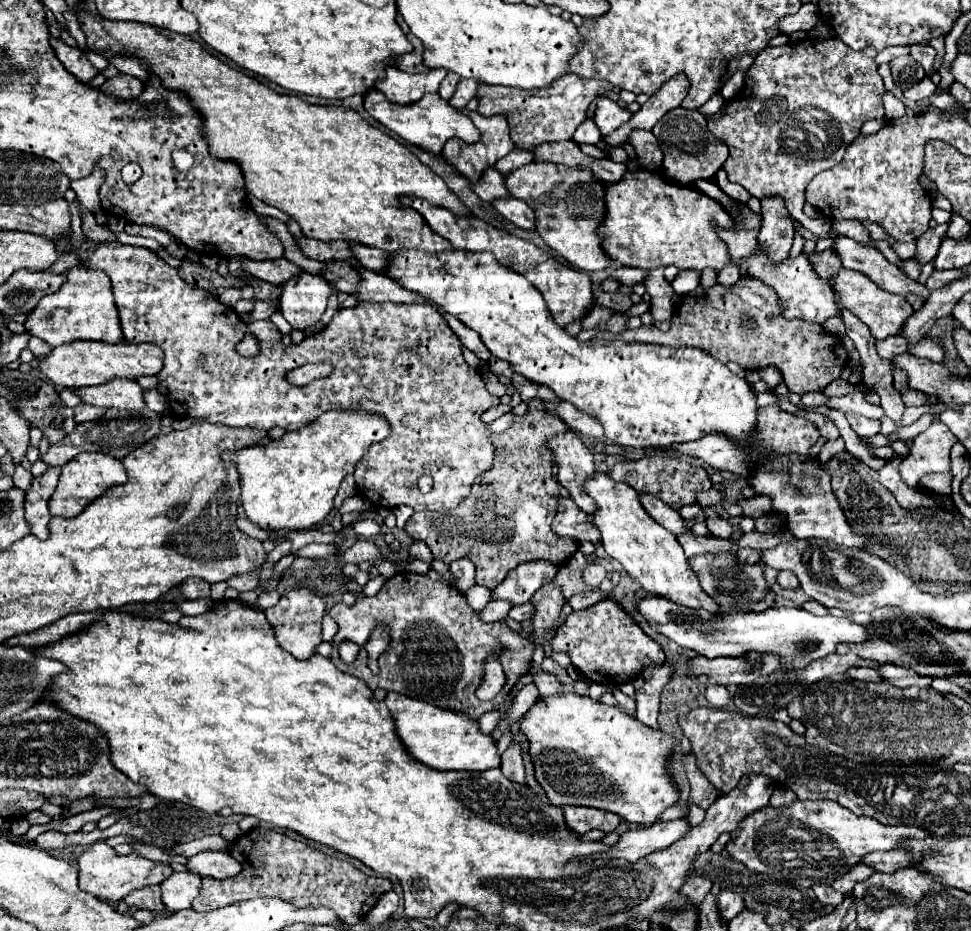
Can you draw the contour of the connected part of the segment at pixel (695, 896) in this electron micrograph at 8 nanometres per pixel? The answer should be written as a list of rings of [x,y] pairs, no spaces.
[[[696,875],[690,883],[684,885],[682,893],[684,893],[694,905],[700,905],[702,899],[706,897],[706,893],[710,893],[710,889],[712,889],[712,881],[708,881],[708,877]]]

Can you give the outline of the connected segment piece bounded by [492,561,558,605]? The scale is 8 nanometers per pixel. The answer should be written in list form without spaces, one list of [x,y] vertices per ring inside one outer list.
[[[548,561],[522,563],[492,589],[492,599],[509,600],[514,605],[526,603],[546,581],[554,579],[556,573],[558,569]]]

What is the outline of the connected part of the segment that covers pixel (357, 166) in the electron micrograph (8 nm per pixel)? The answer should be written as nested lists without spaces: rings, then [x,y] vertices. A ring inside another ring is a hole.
[[[80,1],[74,11],[92,51],[100,53],[106,59],[118,55],[136,57],[152,75],[162,81],[166,89],[178,89],[180,93],[184,93],[204,121],[204,137],[208,141],[212,157],[234,161],[244,175],[246,191],[256,199],[264,201],[266,205],[278,207],[294,221],[298,221],[306,237],[314,237],[320,241],[342,239],[368,247],[378,247],[388,253],[394,253],[396,249],[420,249],[428,253],[452,249],[446,239],[432,233],[420,213],[410,207],[402,207],[396,199],[400,195],[426,197],[428,203],[452,209],[452,213],[456,215],[468,215],[468,209],[446,187],[442,177],[438,177],[430,167],[422,165],[406,145],[398,143],[388,133],[372,127],[356,111],[338,105],[310,105],[296,95],[280,95],[270,87],[258,83],[254,77],[248,77],[242,71],[228,67],[188,35],[176,35],[160,27],[140,25],[132,21],[124,23],[110,19],[94,19],[84,1]]]

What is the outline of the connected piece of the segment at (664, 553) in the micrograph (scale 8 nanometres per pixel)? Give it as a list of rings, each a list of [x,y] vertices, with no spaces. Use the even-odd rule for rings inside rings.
[[[594,475],[586,483],[588,495],[598,503],[598,511],[594,513],[594,525],[598,527],[602,535],[602,543],[606,553],[616,559],[624,571],[650,595],[664,597],[676,605],[684,605],[690,609],[704,609],[704,605],[710,605],[712,599],[702,591],[696,573],[688,565],[688,557],[684,555],[684,549],[648,513],[642,509],[638,493],[626,485],[616,483],[608,475]]]

